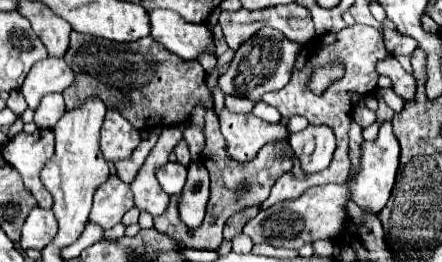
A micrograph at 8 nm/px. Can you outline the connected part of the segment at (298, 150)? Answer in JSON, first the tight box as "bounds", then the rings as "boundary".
{"bounds":[289,126,335,174],"boundary":[[[307,126],[303,132],[291,134],[289,144],[307,174],[325,170],[335,152],[335,136],[329,126]]]}

